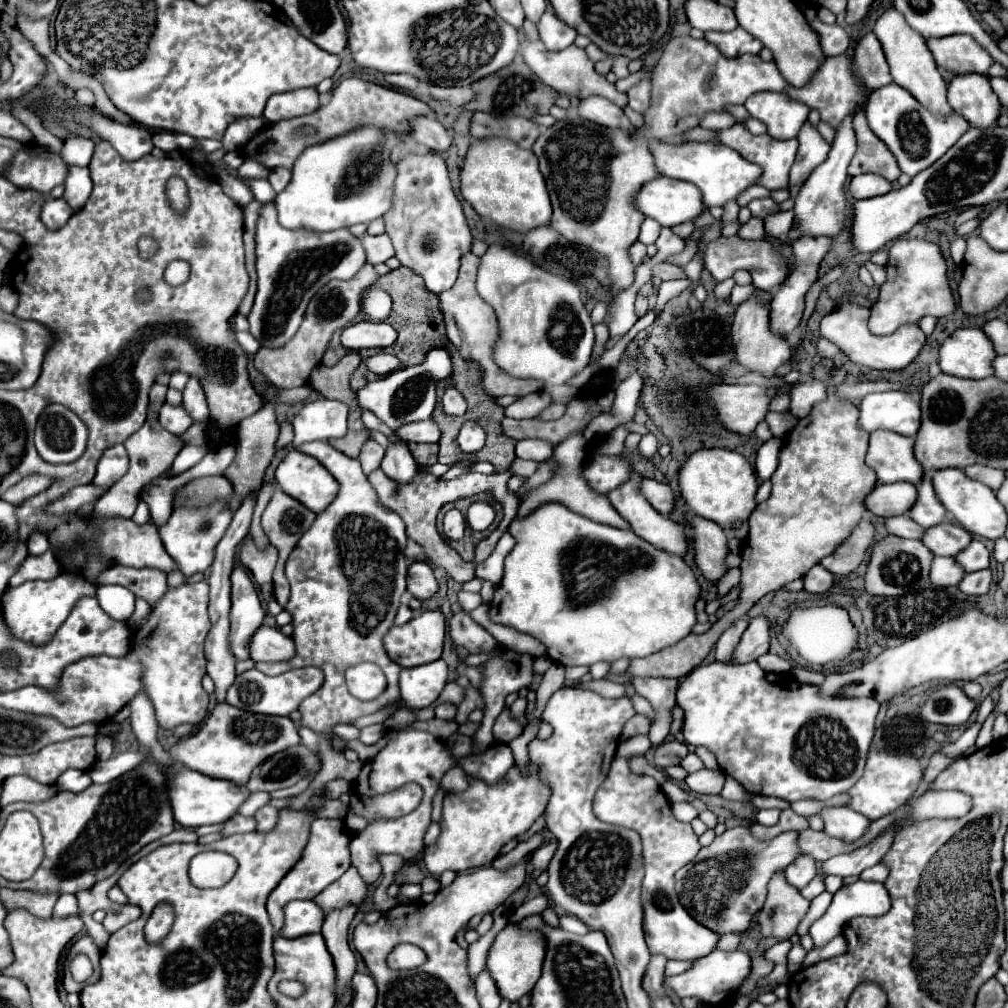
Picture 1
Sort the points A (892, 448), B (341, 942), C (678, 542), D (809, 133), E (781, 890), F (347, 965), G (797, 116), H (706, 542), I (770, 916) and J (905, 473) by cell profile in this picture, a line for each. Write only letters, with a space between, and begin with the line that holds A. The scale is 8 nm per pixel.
A J
B F
C
D
E I
G
H

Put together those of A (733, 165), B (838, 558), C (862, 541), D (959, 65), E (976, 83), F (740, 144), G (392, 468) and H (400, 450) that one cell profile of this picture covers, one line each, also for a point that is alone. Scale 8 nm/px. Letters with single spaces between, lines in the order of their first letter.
A
B C
D
E
F
G H

